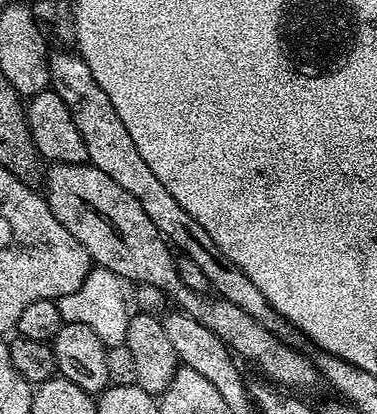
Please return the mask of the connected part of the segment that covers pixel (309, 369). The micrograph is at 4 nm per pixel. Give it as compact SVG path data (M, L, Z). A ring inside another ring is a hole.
M89 162L51 163L45 188L44 203L50 207L52 214L56 214L58 227L64 229L74 241L80 242L84 250L88 250L91 261L97 267L112 270L112 274L116 274L123 282L131 280L134 286L147 284L161 290L169 299L171 296L181 311L196 318L196 322L203 326L208 326L208 330L212 330L235 357L243 361L251 360L275 385L286 390L302 390L298 388L310 388L314 383L319 383L317 363L286 344L290 342L283 337L256 322L252 314L244 314L244 310L240 310L240 306L232 306L232 302L210 294L193 293L184 286L177 274L175 253L166 237L160 234L160 230L156 230L156 226L152 226L152 218L144 214L140 202L136 202L128 190L116 186L116 182L112 182L104 170Z

